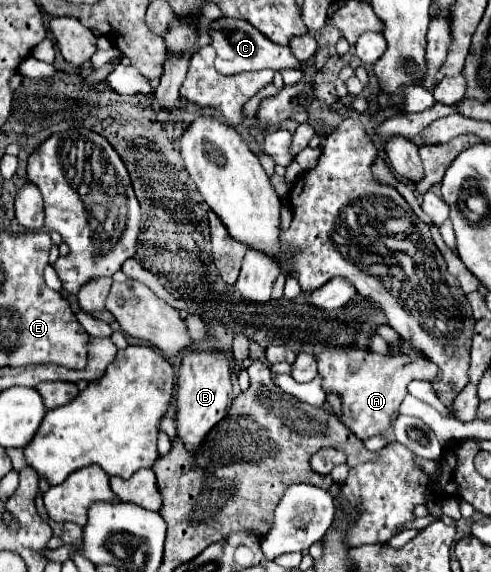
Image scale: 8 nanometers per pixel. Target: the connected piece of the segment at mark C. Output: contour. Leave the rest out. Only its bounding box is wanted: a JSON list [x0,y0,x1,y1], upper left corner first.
[209,18,301,76]

